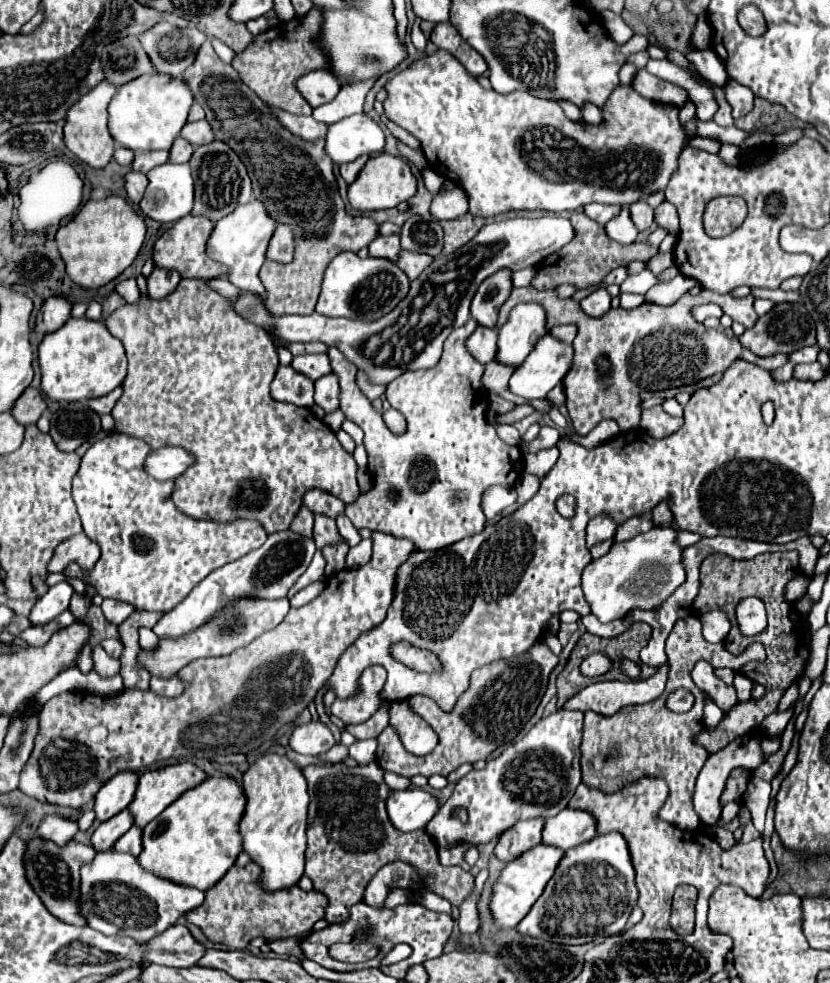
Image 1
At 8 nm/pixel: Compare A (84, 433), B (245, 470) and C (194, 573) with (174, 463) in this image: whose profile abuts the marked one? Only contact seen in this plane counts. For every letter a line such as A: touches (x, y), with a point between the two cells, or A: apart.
A: apart
B: touches (184, 449)
C: touches (150, 474)

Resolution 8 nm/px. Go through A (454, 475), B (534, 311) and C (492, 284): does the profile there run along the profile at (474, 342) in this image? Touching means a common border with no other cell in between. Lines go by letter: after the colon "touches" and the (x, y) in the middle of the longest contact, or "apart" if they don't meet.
A: touches (470, 351)
B: touches (497, 344)
C: touches (488, 327)

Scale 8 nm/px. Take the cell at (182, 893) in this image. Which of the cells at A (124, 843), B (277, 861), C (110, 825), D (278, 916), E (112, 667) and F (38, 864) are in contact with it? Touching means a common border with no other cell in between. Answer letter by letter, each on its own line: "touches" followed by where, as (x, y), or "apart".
A: touches (125, 852)
B: apart
C: touches (106, 850)
D: touches (196, 906)
E: apart
F: touches (79, 890)

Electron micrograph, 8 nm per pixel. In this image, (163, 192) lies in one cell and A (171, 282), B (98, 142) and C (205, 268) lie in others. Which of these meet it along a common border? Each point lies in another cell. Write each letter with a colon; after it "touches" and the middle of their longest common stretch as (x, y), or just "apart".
A: apart
B: apart
C: touches (180, 218)

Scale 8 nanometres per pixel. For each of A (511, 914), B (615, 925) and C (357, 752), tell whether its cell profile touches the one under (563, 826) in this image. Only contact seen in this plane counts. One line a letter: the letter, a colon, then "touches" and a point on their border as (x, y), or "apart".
A: touches (554, 845)
B: touches (582, 843)
C: apart

